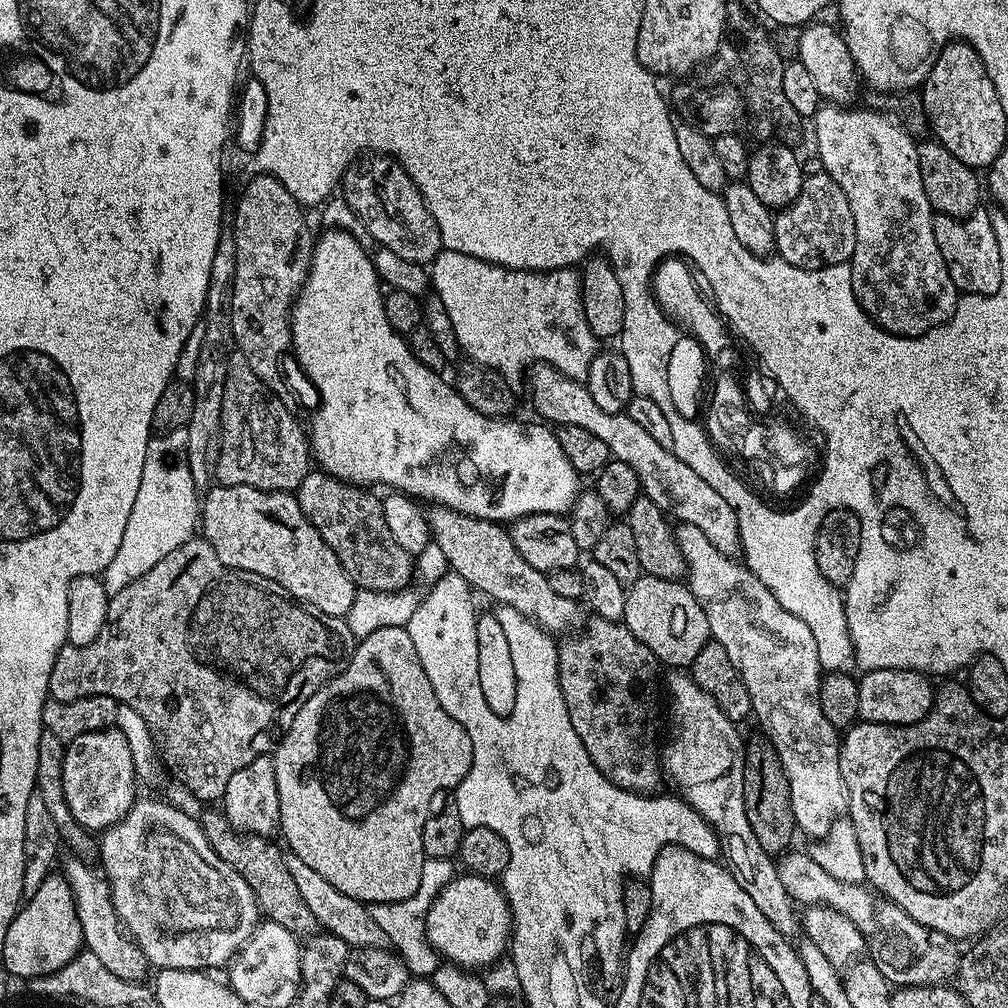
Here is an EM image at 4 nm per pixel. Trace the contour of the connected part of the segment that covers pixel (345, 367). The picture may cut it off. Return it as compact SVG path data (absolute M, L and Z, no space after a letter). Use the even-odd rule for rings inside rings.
M324 230L318 236L314 244L312 265L308 271L308 277L304 287L300 289L295 304L292 305L292 346L291 351L296 352L296 360L300 368L312 379L316 392L320 395L320 409L310 424L310 452L323 471L337 476L339 480L347 480L361 486L376 486L372 484L385 484L385 489L405 493L419 501L431 502L432 504L445 504L447 508L458 510L462 514L470 514L474 518L483 520L495 520L497 522L511 522L521 520L523 516L545 512L546 514L568 514L572 511L577 496L582 491L581 477L570 466L570 458L562 454L562 446L558 442L555 431L543 423L519 424L513 418L501 418L499 416L487 416L474 406L470 406L461 398L459 392L451 383L443 379L441 373L431 372L410 350L407 339L386 322L386 310L384 309L385 293L380 292L382 281L376 275L376 266L369 249L364 248L349 232L337 230Z

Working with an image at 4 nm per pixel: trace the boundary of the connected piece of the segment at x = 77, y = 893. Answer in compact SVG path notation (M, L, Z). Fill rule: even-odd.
M75 854L69 855L69 857L69 860L64 864L64 868L62 868L62 874L72 891L74 906L78 910L78 922L82 922L84 948L93 952L102 961L102 966L106 966L106 970L118 974L118 978L126 978L137 982L147 981L150 976L148 959L142 954L142 950L135 940L124 931L123 924L117 918L107 879L95 867L92 869L88 865L91 863L87 859Z

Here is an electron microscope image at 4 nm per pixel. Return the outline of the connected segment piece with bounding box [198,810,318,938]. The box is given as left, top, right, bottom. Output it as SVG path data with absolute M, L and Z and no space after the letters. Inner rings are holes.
M220 810L199 813L198 819L200 828L206 834L206 842L210 842L214 854L218 854L226 866L238 870L238 874L246 878L246 886L250 886L256 904L267 919L278 922L278 926L286 926L286 930L298 938L308 938L317 931L314 914L310 914L306 902L302 902L302 894L298 894L294 877L290 875L290 870L286 870L285 853L279 843L272 844L276 842L266 836L247 836L244 832L236 831Z

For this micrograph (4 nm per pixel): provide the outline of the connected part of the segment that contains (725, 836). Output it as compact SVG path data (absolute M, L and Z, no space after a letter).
M672 670L666 676L666 692L672 695L672 705L668 708L668 720L672 725L668 728L668 745L662 748L662 768L670 779L676 783L675 791L692 807L693 812L697 812L705 822L716 831L716 837L720 840L720 850L723 863L729 872L750 894L753 902L757 903L758 910L770 918L772 925L789 938L795 937L795 932L799 933L802 928L802 920L798 915L797 905L792 896L786 894L786 886L782 886L782 878L776 869L777 861L766 850L762 850L762 845L758 843L758 838L754 830L750 827L750 818L746 818L746 802L744 801L744 749L746 747L745 737L740 737L737 725L722 710L718 710L718 702L706 694L694 682L691 674L684 670Z

